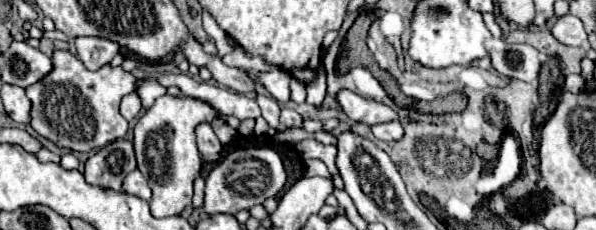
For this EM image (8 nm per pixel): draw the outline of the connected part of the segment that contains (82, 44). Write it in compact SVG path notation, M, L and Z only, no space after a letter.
M77 37L75 47L77 57L89 71L101 69L119 53L119 45L103 37Z

